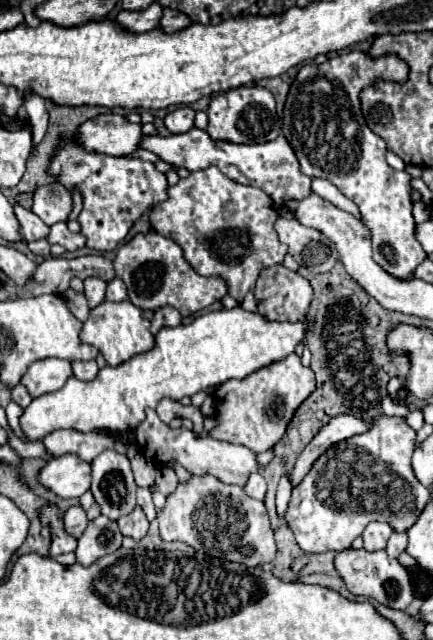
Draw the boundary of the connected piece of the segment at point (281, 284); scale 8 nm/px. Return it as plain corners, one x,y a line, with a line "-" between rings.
284,266
264,270
256,284
258,314
270,322
302,322
312,302
310,282

